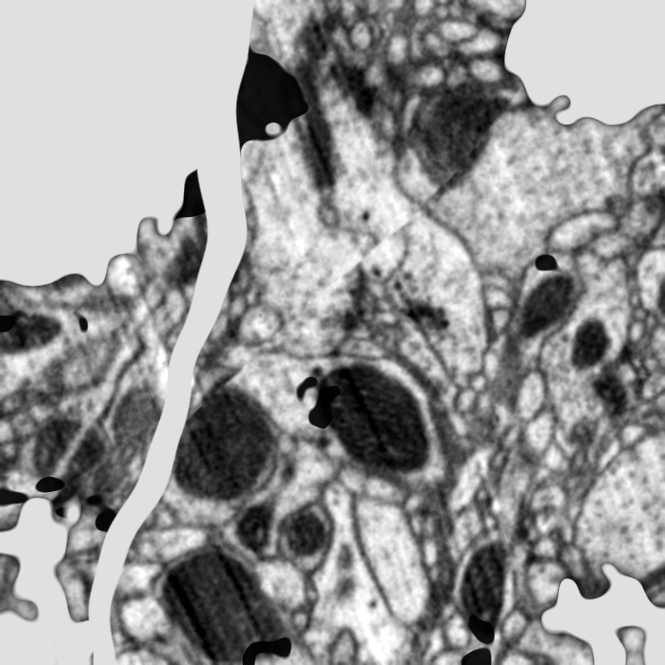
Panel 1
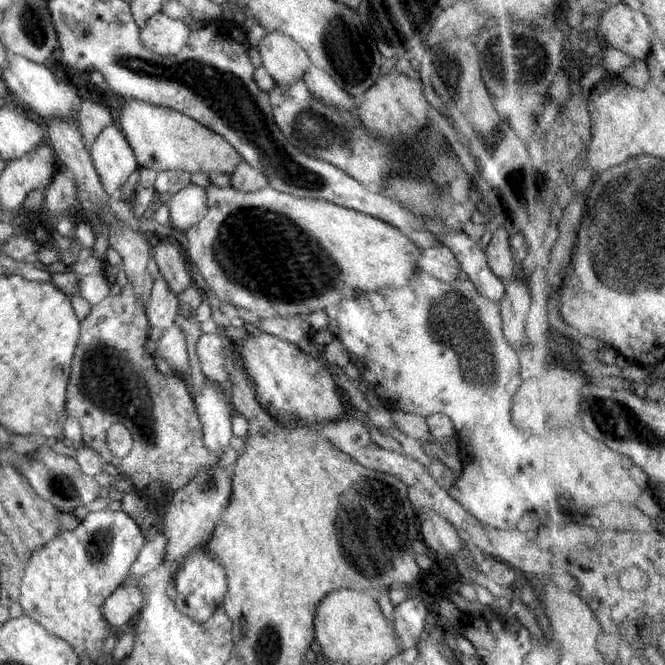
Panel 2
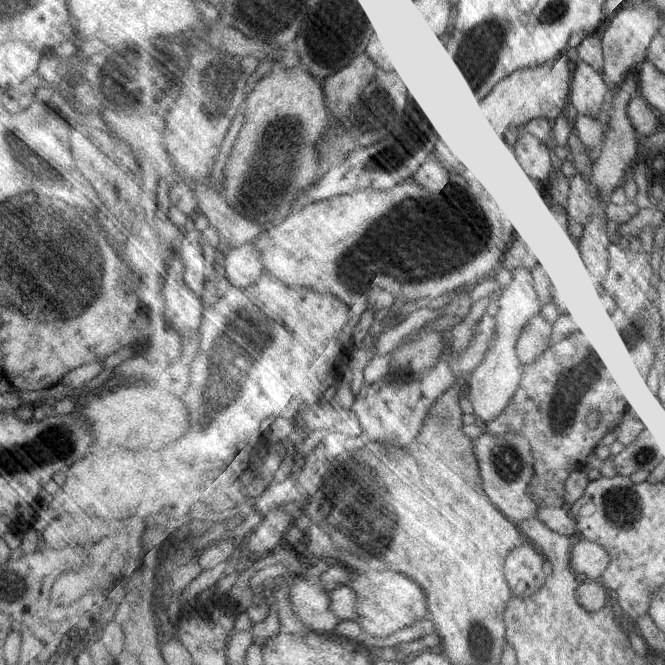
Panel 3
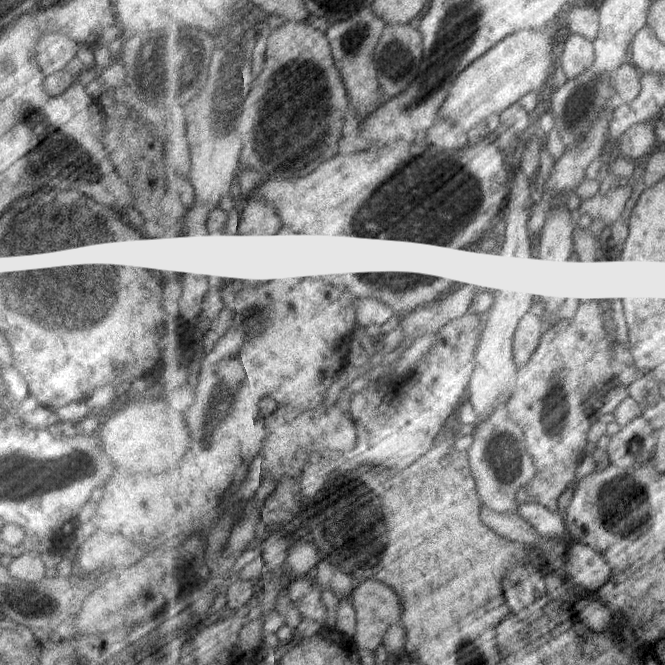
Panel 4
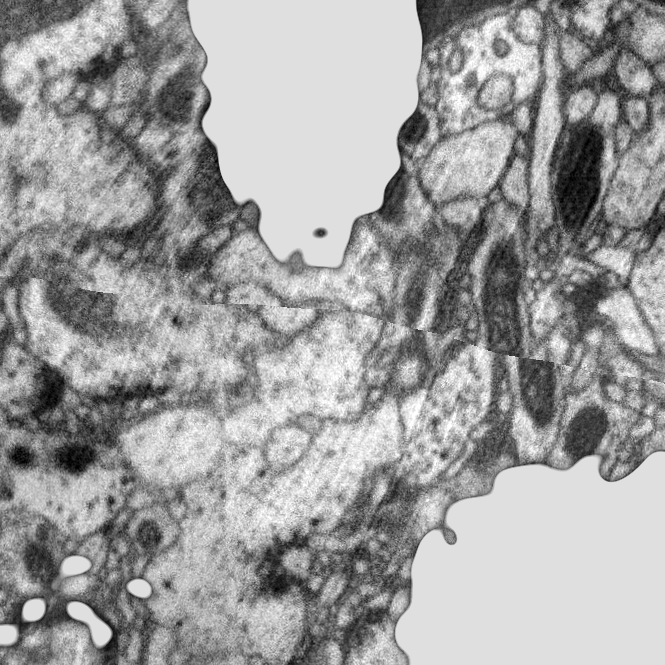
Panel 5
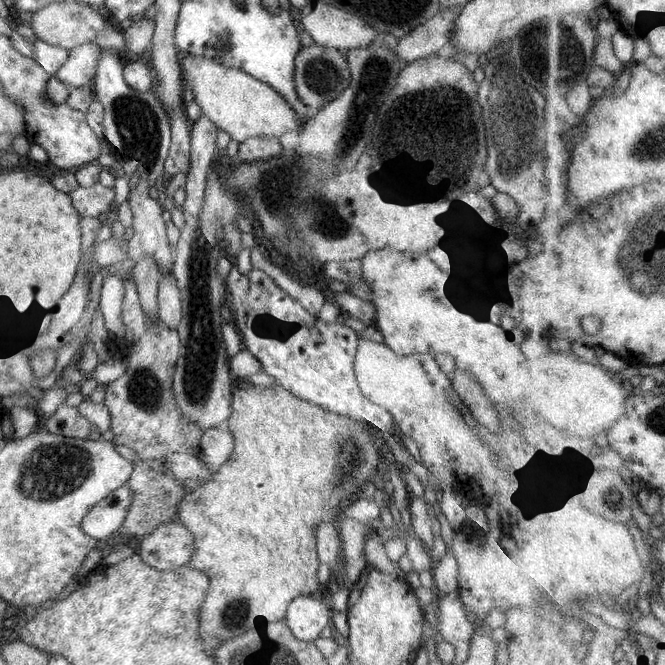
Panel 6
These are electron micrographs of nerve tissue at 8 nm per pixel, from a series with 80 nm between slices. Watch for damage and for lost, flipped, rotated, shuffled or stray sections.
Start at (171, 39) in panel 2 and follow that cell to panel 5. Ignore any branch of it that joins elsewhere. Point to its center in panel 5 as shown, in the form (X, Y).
(530, 25)

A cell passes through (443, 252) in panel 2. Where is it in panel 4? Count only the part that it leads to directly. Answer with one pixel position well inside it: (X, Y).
(259, 222)

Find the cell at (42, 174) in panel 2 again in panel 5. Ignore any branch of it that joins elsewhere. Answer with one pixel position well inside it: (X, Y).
(633, 74)

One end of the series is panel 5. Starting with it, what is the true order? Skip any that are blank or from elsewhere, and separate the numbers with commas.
5, 6, 1, 4, 3, 2

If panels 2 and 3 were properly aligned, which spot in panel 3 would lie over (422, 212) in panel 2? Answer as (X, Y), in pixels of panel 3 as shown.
(265, 202)

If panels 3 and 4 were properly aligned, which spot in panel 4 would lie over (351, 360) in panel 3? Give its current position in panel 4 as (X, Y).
(348, 373)

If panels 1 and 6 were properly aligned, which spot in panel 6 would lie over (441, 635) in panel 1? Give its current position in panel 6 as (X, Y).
(150, 64)

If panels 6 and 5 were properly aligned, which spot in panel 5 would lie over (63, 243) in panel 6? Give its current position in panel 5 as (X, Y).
(650, 291)

